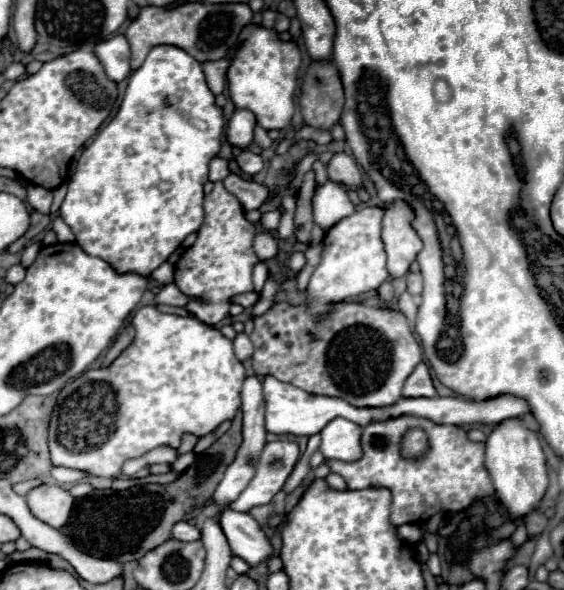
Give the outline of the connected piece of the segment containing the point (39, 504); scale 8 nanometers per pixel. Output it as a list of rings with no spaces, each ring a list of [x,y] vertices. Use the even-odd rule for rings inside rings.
[[[48,483],[30,489],[26,501],[34,517],[56,529],[66,525],[74,505],[74,497],[66,489]]]

